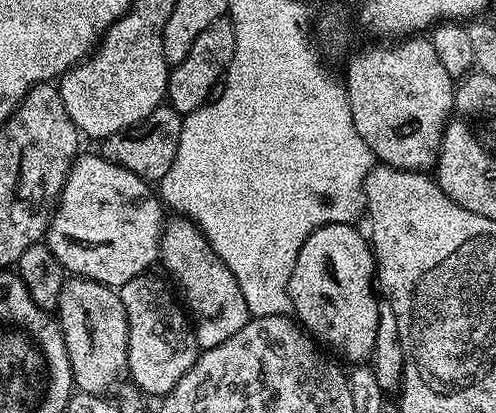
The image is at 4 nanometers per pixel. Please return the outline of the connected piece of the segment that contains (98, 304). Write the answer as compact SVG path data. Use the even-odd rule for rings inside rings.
M71 277L66 280L61 289L61 297L59 298L59 306L57 308L57 318L59 321L59 328L61 333L65 337L65 349L69 353L69 365L71 366L71 372L73 373L73 381L75 387L80 392L85 394L93 394L97 396L106 396L111 386L118 381L119 378L124 378L127 370L127 342L129 341L129 325L127 324L127 318L125 317L125 305L121 305L121 297L118 290L114 287L107 287L104 283L98 283L92 279L81 279L78 277Z

